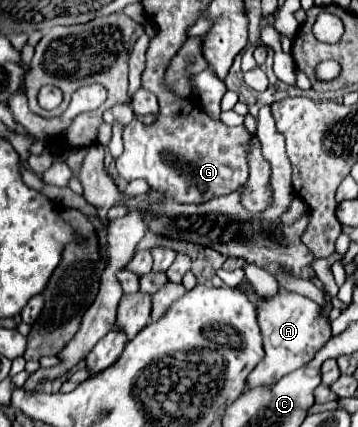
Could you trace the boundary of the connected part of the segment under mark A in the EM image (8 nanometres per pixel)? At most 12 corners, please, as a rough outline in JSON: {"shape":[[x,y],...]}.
{"shape":[[254,288],[264,358],[248,388],[308,364],[330,340],[314,300]]}

